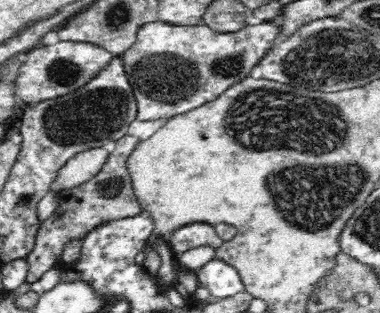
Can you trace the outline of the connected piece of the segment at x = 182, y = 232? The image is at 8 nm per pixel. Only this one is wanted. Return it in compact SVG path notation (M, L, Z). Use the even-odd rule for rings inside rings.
M206 223L185 225L185 227L175 229L173 233L169 233L169 236L165 236L164 239L169 246L170 252L174 255L185 253L185 251L195 247L203 247L203 245L208 245L216 250L223 243L214 226Z

